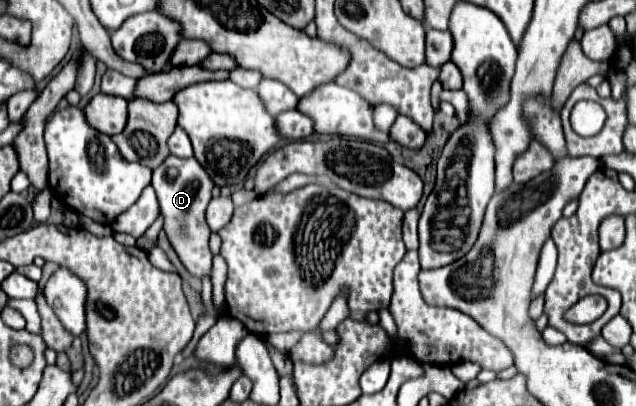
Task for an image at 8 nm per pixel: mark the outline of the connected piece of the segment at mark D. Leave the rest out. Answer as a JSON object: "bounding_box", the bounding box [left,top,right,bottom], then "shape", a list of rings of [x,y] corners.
{"bounding_box":[152,155,214,277],"shape":[[[168,155],[164,163],[154,169],[152,187],[156,189],[160,211],[164,215],[164,231],[174,251],[178,253],[180,261],[192,275],[196,277],[208,275],[212,267],[212,253],[208,249],[208,239],[212,231],[204,219],[204,211],[212,199],[214,181],[208,177],[206,169],[194,157],[180,159],[180,157]]]}

